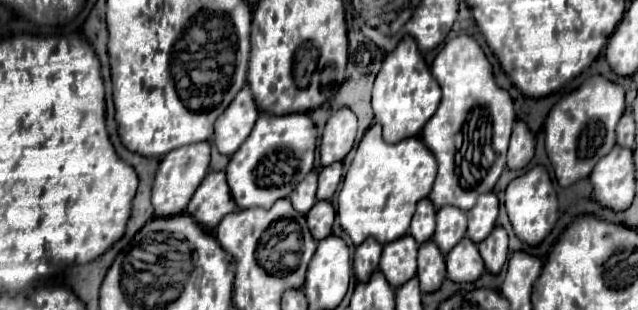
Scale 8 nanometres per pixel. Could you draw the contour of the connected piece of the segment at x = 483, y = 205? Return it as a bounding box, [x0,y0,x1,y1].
[467,193,497,243]

